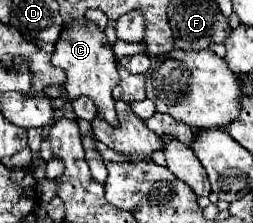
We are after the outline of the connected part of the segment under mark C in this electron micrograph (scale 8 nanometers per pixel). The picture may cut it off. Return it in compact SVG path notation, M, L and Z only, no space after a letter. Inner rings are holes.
M86 20L72 22L70 26L64 26L64 32L62 32L60 40L56 42L56 50L52 54L52 64L62 68L66 74L64 92L66 92L68 100L88 96L96 106L96 114L100 118L104 118L110 126L118 126L112 90L114 90L114 86L118 86L120 76L118 76L112 48L106 46L104 32L100 32L94 24L90 24Z

